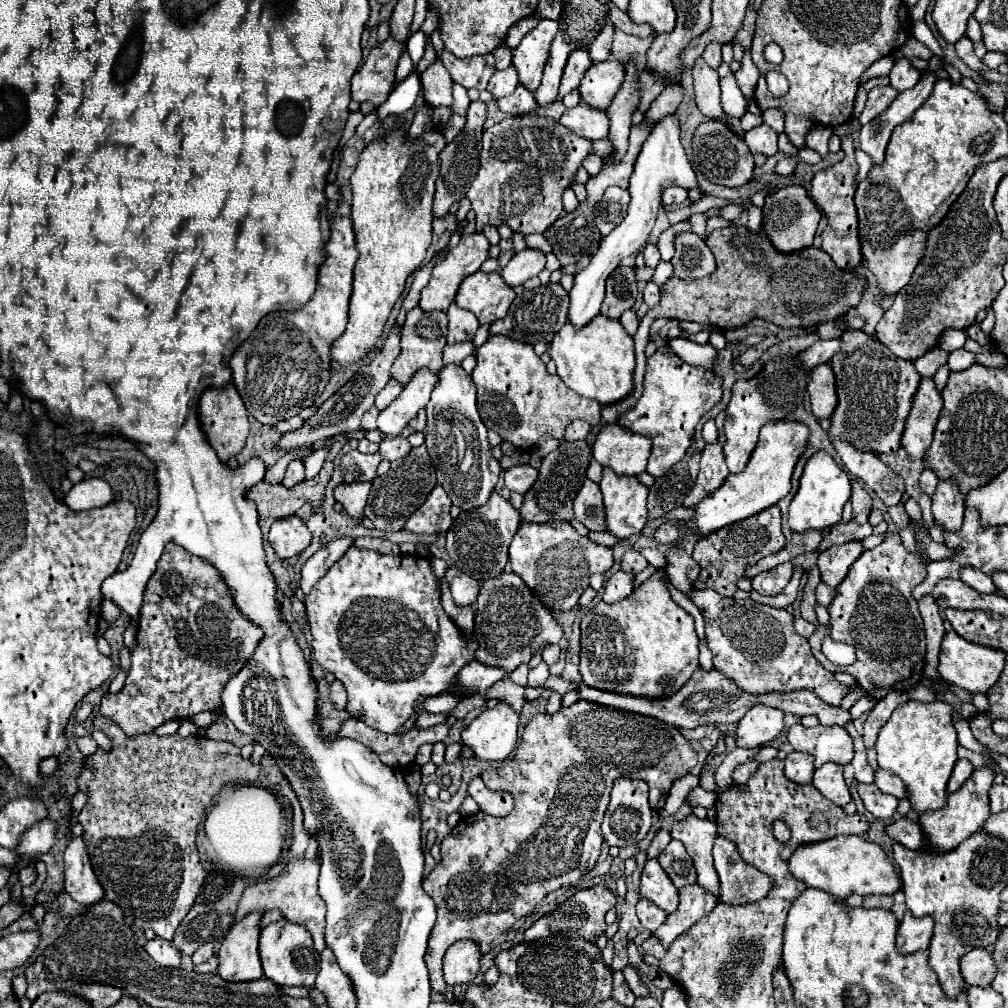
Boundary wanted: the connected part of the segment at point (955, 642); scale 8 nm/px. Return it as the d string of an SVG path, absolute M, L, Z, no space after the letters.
M947 632L941 644L941 656L939 656L939 674L953 686L963 688L971 694L975 692L987 692L1001 676L1001 670L1005 666L1005 652L997 648L987 648L981 644L971 644L965 638L961 638L957 632Z

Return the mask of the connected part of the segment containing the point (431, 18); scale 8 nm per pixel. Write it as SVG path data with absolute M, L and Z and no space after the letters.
M430 8L427 12L427 16L421 25L421 30L423 33L427 35L431 35L435 29L437 28L438 24L438 14L435 8Z

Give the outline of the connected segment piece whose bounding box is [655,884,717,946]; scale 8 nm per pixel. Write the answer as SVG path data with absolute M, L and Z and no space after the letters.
M689 884L679 890L679 908L677 912L669 914L667 920L659 926L655 936L663 946L671 944L679 934L683 934L687 928L691 928L699 918L703 918L707 912L711 912L717 904L717 898L699 884Z

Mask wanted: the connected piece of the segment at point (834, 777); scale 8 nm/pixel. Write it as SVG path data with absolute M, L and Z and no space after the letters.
M823 764L817 768L813 774L813 786L837 806L851 802L851 794L843 778L843 768L839 768L839 764Z

